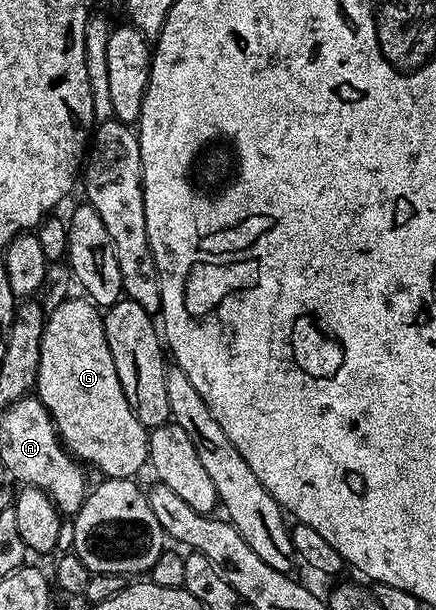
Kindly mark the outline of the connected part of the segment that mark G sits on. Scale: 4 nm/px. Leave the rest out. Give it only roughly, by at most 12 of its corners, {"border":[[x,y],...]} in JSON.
{"border":[[99,306],[51,311],[36,396],[106,477],[148,465]]}

